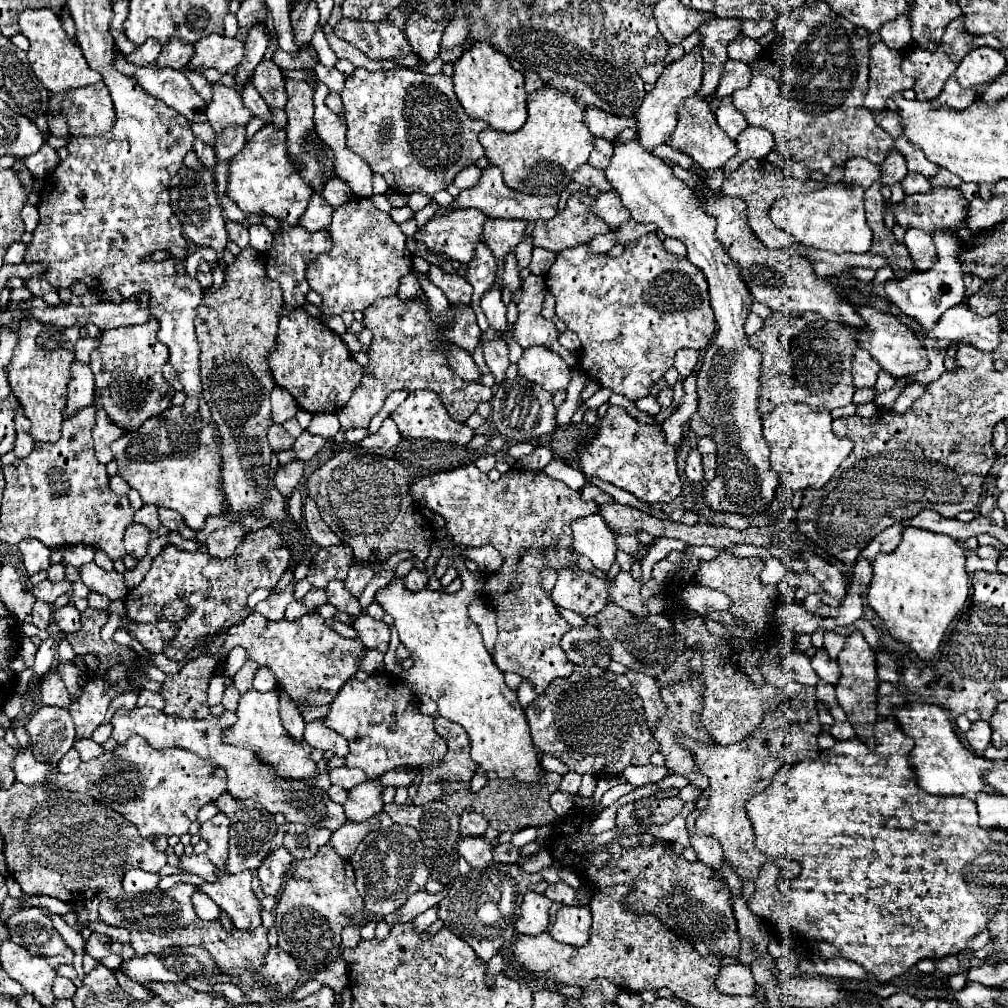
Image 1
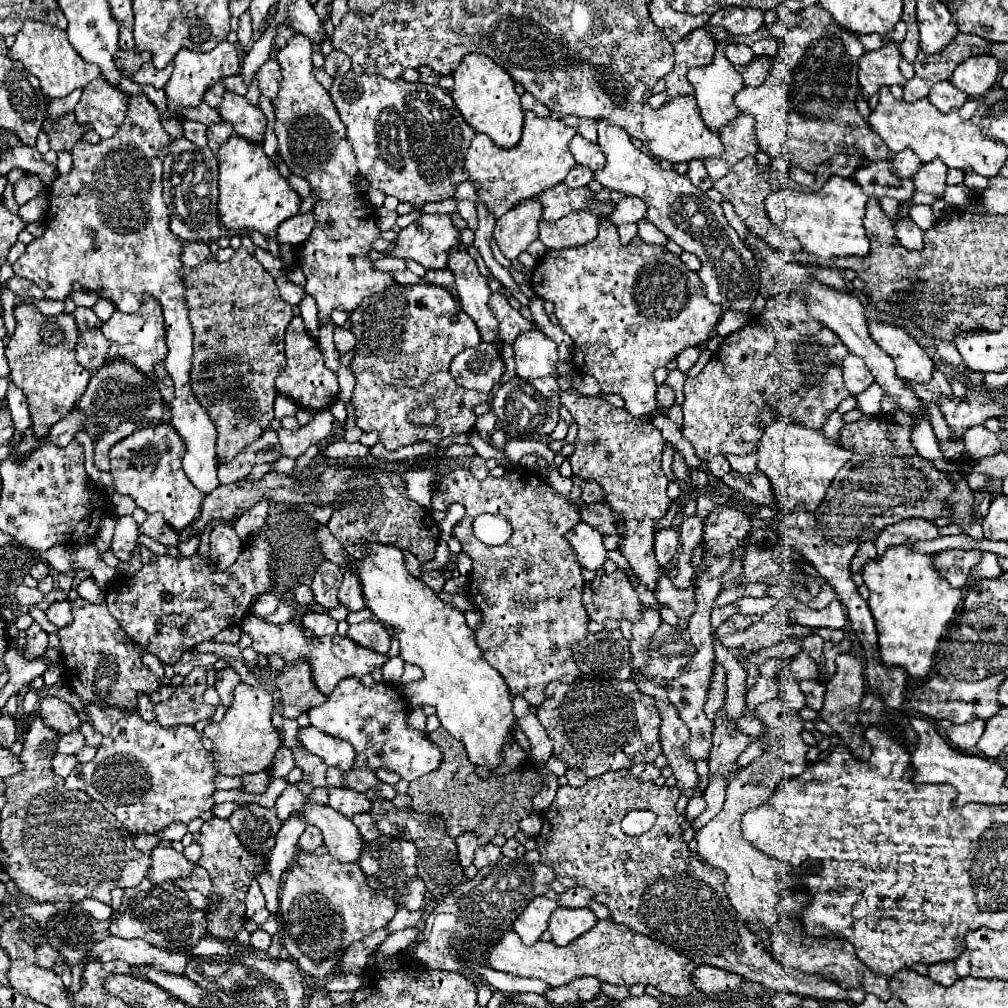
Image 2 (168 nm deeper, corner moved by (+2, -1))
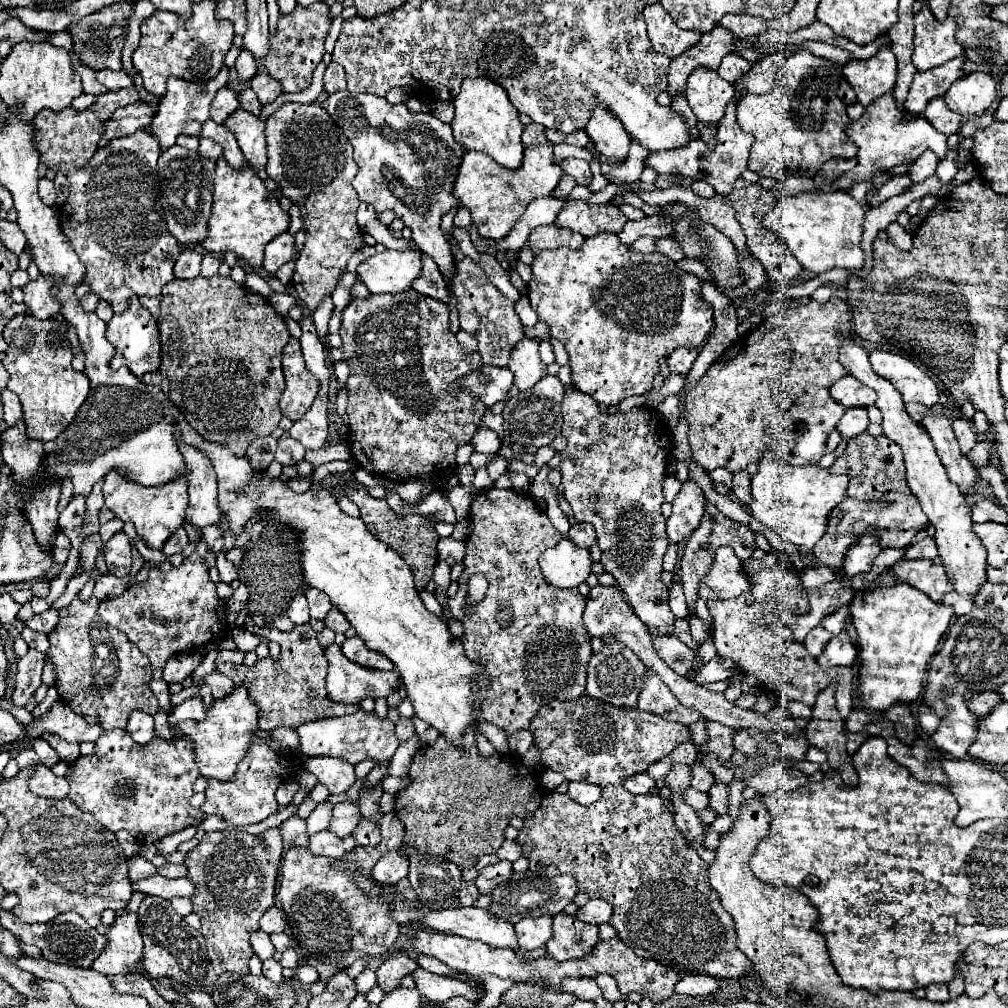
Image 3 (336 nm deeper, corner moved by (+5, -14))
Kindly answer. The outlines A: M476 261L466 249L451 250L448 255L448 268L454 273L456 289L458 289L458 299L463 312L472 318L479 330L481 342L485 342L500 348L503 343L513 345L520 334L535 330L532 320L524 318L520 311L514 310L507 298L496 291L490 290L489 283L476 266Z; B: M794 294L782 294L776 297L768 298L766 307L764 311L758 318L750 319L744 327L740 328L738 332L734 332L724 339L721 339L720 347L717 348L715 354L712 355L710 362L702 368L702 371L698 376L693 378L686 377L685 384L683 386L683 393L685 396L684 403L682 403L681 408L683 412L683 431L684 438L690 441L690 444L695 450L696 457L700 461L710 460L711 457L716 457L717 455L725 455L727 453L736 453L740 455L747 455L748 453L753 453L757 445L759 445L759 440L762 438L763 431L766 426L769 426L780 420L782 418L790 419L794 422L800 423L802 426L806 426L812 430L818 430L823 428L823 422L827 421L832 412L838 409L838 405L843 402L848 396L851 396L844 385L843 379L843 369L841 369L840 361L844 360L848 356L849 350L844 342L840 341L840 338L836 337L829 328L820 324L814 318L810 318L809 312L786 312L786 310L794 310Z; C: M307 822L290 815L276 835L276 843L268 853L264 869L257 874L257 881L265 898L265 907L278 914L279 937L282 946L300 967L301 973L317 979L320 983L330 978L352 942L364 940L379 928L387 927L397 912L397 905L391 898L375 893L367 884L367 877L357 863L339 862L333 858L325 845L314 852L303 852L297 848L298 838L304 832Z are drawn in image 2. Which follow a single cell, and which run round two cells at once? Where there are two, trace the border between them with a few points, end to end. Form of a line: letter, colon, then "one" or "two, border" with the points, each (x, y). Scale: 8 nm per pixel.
A: two, border (493, 292), (488, 305), (496, 318), (496, 333), (502, 343)
B: one
C: two, border (299, 851), (282, 875), (278, 891), (277, 912)

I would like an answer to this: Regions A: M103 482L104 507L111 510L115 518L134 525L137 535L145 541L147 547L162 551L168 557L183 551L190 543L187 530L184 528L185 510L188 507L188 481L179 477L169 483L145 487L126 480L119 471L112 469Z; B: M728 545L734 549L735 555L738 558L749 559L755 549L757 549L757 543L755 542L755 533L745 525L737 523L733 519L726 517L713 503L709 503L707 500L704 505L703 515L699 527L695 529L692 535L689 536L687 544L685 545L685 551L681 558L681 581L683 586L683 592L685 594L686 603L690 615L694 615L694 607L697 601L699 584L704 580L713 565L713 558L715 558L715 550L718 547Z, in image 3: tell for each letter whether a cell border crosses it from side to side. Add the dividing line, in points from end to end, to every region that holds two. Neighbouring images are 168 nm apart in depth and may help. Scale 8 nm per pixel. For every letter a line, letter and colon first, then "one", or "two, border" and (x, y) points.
A: two, border (183, 526), (181, 525), (164, 542), (162, 550)
B: one

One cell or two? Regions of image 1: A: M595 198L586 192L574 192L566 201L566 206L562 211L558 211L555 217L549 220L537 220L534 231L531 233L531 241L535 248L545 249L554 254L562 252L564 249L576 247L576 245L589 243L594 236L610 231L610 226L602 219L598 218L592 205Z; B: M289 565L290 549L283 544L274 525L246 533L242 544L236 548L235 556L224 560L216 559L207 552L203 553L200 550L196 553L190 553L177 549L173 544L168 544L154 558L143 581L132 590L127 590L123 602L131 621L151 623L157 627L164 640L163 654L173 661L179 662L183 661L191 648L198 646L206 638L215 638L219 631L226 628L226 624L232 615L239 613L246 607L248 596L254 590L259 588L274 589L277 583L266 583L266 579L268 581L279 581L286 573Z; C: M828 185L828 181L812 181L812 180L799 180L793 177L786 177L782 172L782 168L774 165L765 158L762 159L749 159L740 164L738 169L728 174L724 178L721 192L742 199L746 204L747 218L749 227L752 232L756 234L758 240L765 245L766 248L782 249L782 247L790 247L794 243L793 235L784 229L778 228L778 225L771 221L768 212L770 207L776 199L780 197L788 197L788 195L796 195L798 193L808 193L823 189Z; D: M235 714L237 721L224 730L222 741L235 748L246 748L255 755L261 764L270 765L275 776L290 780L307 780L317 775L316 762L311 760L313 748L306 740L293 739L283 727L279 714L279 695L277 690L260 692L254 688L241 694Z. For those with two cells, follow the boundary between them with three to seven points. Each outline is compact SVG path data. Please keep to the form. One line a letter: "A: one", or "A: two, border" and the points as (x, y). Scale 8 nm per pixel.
A: one
B: one
C: one
D: one

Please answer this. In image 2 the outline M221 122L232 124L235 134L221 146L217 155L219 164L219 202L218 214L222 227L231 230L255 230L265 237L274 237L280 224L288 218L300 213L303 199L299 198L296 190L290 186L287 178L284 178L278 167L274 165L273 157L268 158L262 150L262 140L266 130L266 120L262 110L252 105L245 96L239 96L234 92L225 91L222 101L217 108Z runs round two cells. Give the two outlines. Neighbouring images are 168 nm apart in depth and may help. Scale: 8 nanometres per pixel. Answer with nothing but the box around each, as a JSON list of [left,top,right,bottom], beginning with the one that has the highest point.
[[217,91,267,143],[217,133,303,237]]

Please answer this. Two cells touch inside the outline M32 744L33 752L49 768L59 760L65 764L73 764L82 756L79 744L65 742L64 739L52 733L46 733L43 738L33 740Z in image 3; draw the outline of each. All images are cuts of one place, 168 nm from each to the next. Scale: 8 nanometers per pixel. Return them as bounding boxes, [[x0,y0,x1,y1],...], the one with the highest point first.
[[43,733,82,764],[32,738,59,768]]

